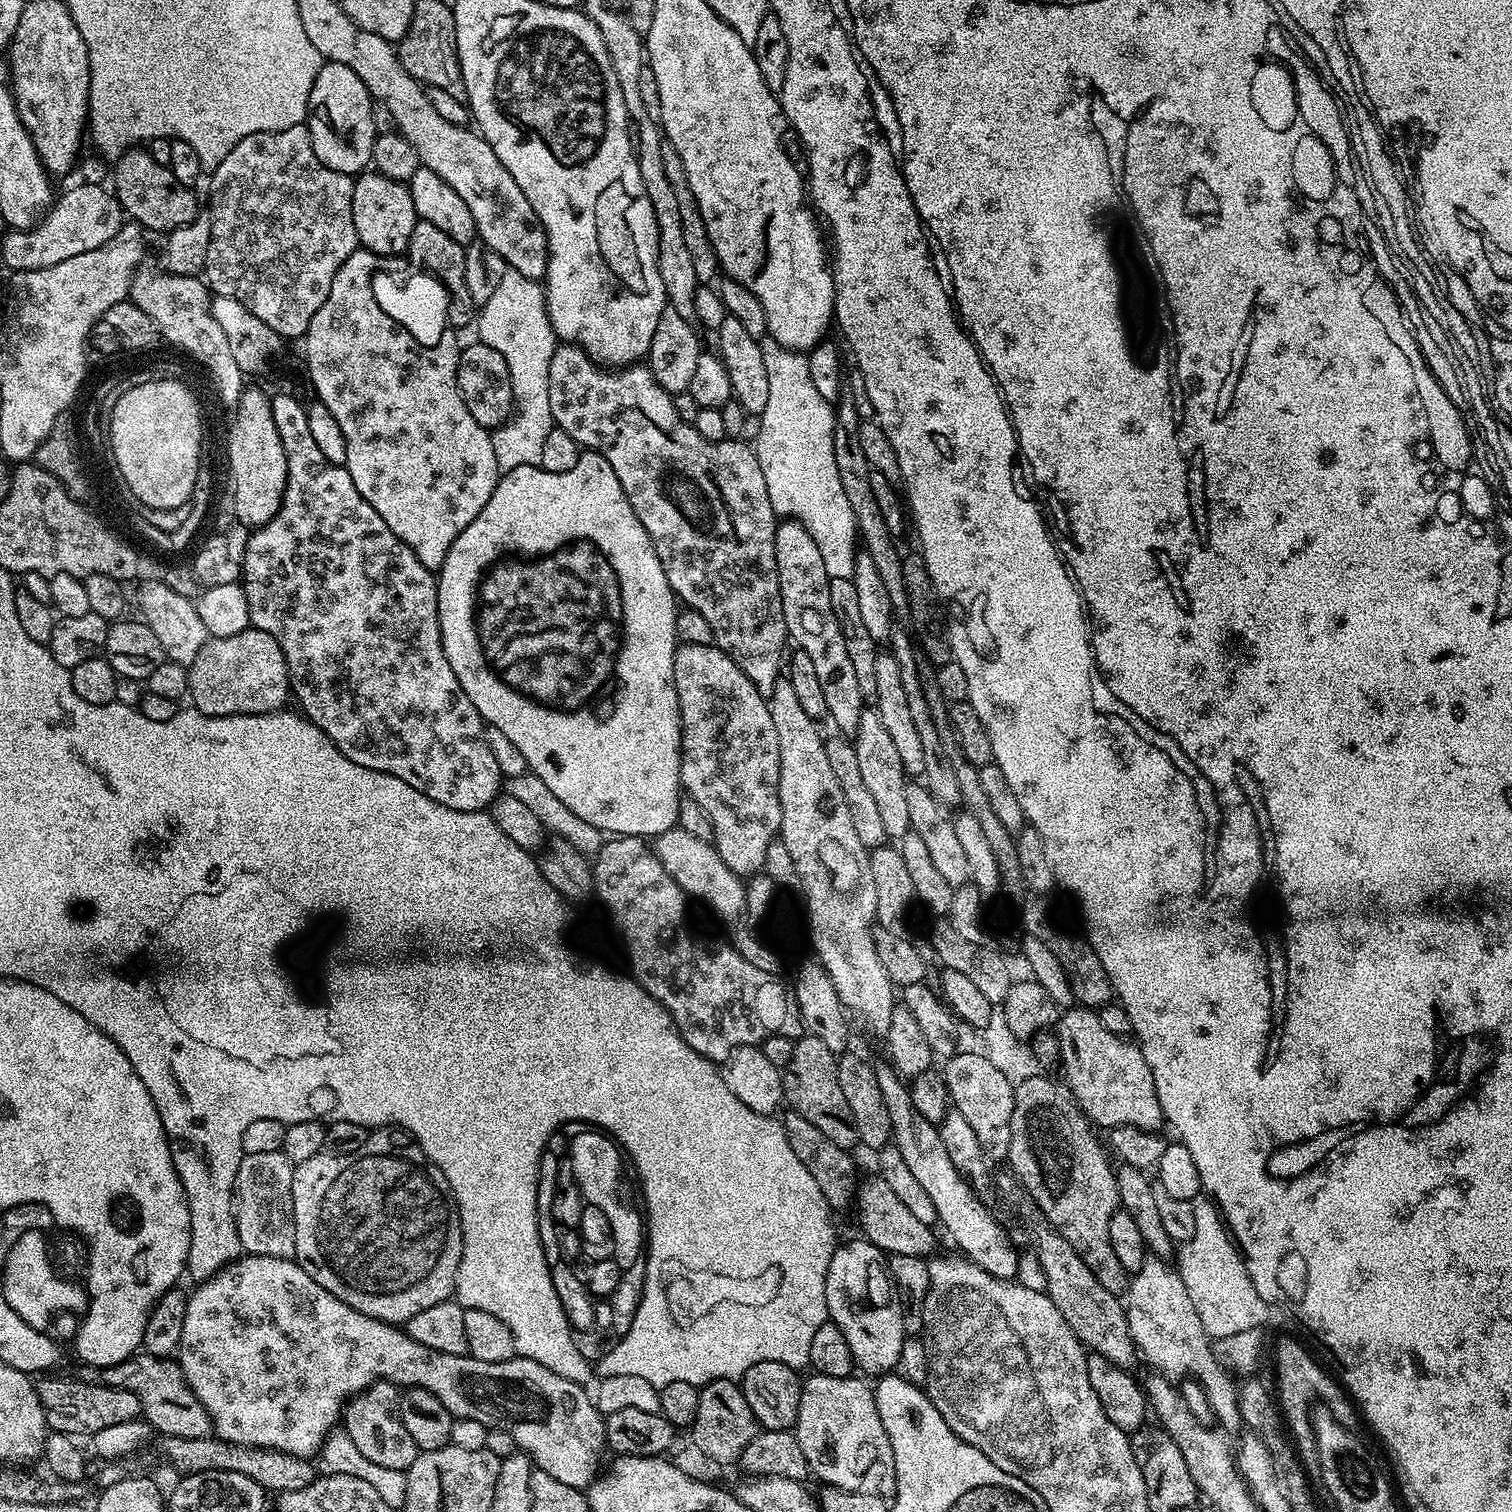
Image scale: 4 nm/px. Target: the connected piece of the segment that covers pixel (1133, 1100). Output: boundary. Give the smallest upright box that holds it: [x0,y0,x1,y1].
[1058,1006,1165,1132]

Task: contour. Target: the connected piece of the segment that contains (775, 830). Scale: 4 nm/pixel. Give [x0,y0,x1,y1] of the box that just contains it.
[674,643,780,878]

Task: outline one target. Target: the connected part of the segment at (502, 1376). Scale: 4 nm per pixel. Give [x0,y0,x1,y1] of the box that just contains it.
[178,1254,606,1490]

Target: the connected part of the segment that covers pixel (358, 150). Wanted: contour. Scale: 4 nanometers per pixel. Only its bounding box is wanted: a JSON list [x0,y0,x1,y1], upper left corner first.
[306,63,378,177]

